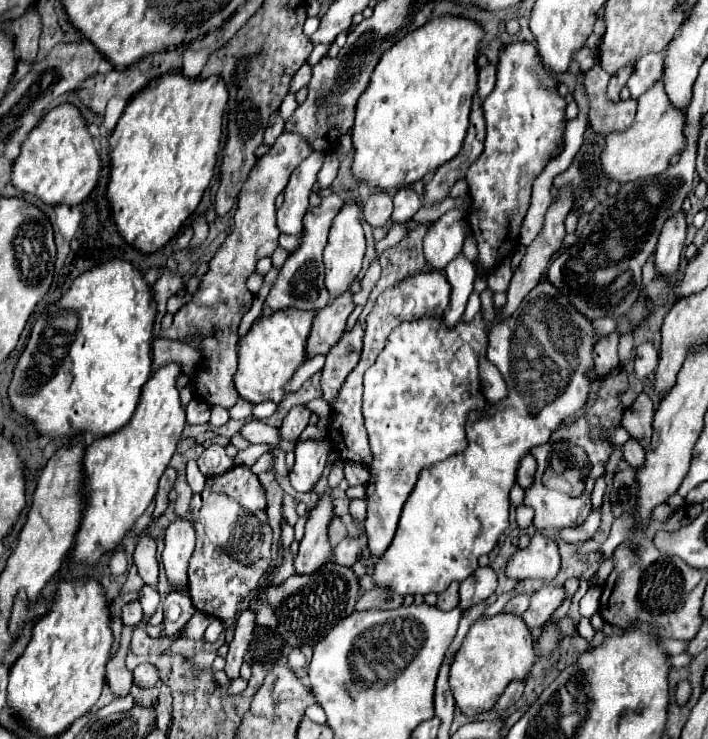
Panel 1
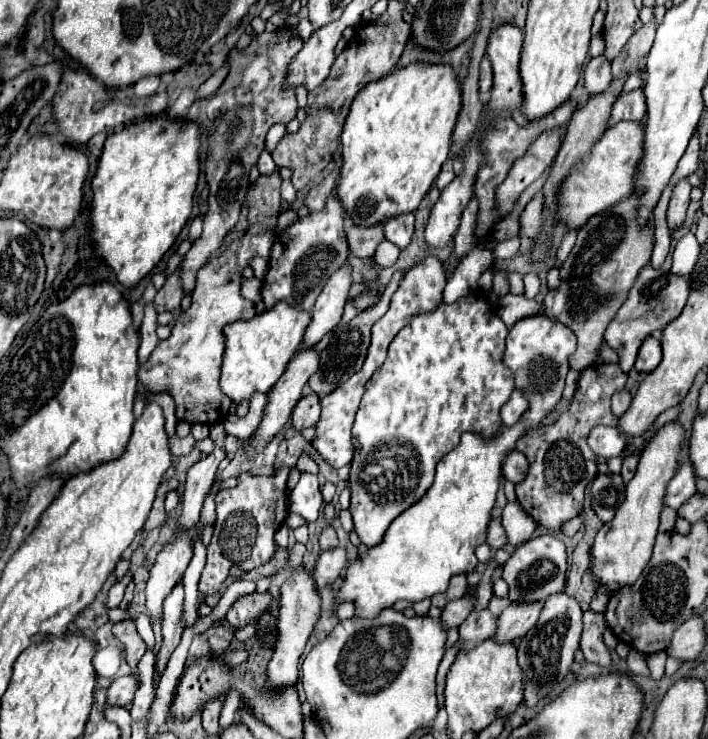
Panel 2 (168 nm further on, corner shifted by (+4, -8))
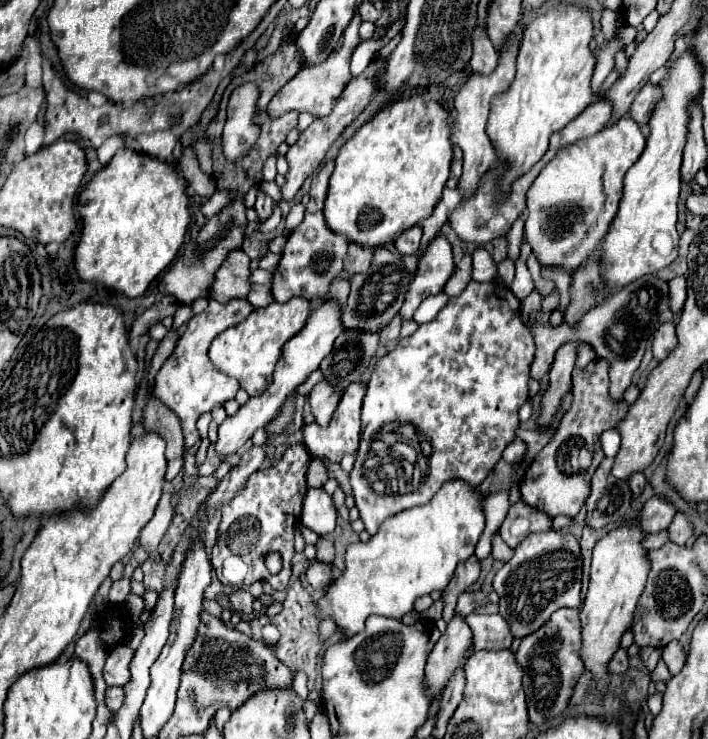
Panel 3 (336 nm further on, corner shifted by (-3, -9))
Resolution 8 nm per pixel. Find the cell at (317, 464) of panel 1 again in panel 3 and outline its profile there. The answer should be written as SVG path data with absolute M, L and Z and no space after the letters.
M309 488L303 502L301 522L319 536L323 536L335 530L335 520L337 520L337 510L333 506L331 496L325 494L325 490L321 488L319 490Z

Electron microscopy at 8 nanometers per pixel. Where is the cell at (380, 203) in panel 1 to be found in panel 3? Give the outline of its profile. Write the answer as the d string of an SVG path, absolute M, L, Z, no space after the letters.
M349 244L349 252L347 252L347 258L345 258L345 266L343 270L353 276L357 272L365 272L371 264L371 258L373 258L373 252L375 250L367 250L367 248L361 248L357 244Z

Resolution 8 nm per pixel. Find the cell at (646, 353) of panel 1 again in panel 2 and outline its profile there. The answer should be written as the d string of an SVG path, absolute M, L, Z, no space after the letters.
M648 337L648 339L642 343L640 351L638 351L634 369L636 369L638 373L650 373L650 371L654 371L654 369L660 365L660 357L662 357L660 341L654 339L654 337Z

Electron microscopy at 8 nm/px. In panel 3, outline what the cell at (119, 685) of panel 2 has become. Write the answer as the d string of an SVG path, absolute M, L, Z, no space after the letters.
M117 686L107 688L107 692L105 692L105 706L115 714L123 706L123 698L125 698L123 688L117 688Z

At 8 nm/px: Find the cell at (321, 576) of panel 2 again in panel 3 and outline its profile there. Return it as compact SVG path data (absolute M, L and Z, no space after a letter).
M313 562L311 568L305 574L305 580L315 590L327 588L329 582L331 582L331 566L329 564L323 564L323 562Z

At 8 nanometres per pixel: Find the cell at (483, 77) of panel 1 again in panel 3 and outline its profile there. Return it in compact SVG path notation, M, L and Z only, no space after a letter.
M475 26L473 30L473 58L469 64L475 72L481 74L489 74L497 66L497 50L493 48L485 28L481 26Z

